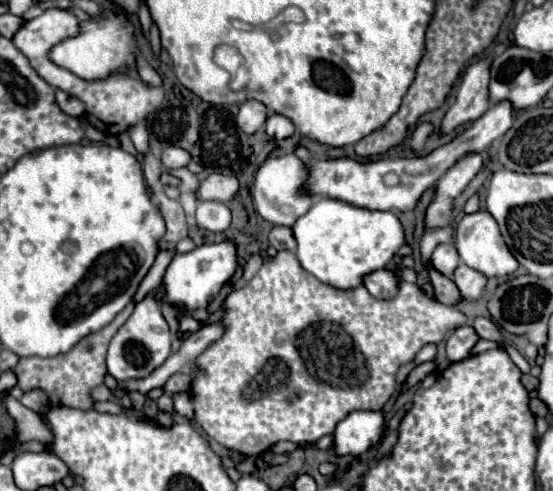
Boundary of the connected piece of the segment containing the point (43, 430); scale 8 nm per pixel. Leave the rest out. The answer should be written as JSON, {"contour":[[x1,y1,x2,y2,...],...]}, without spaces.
{"contour":[[22,406,22,440,20,442,30,442,30,440,36,440,48,446,54,440,54,434,40,414]]}

